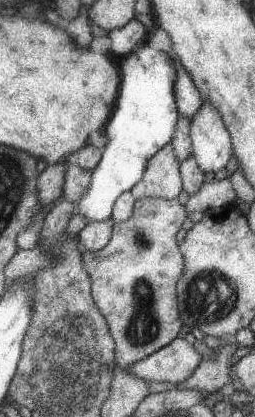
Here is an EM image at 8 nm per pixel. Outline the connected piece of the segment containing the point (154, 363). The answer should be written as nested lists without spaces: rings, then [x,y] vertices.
[[[177,338],[157,353],[134,363],[130,373],[146,382],[180,384],[194,375],[204,358],[186,339]]]

